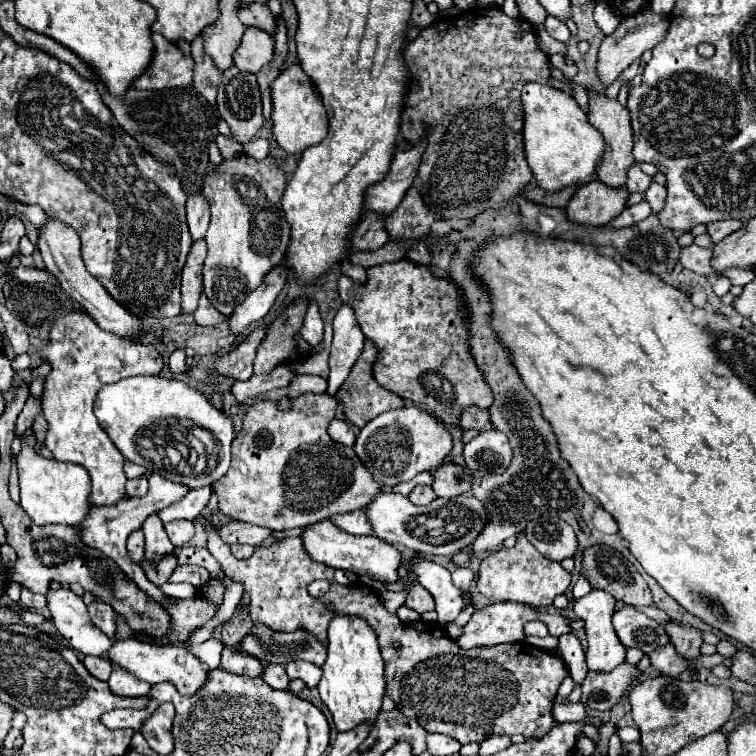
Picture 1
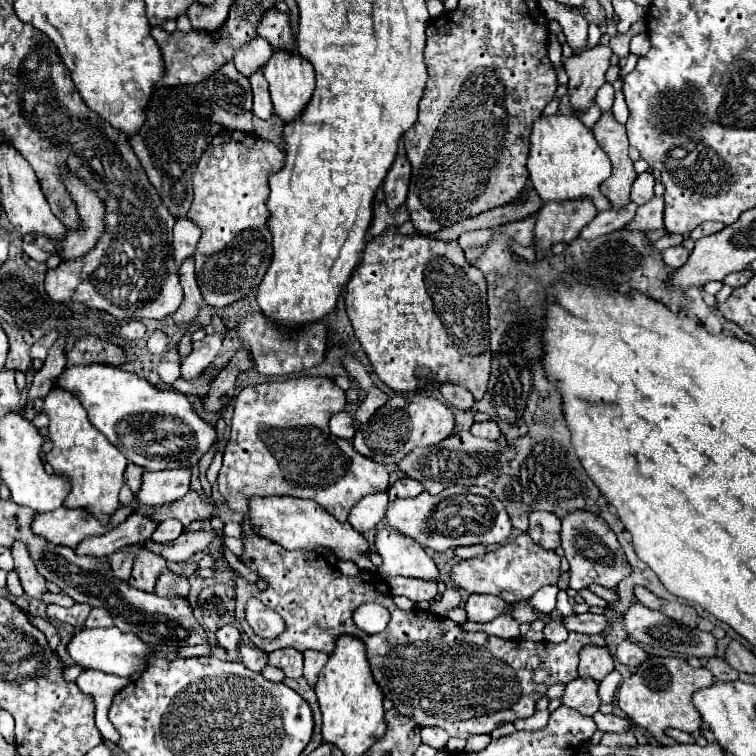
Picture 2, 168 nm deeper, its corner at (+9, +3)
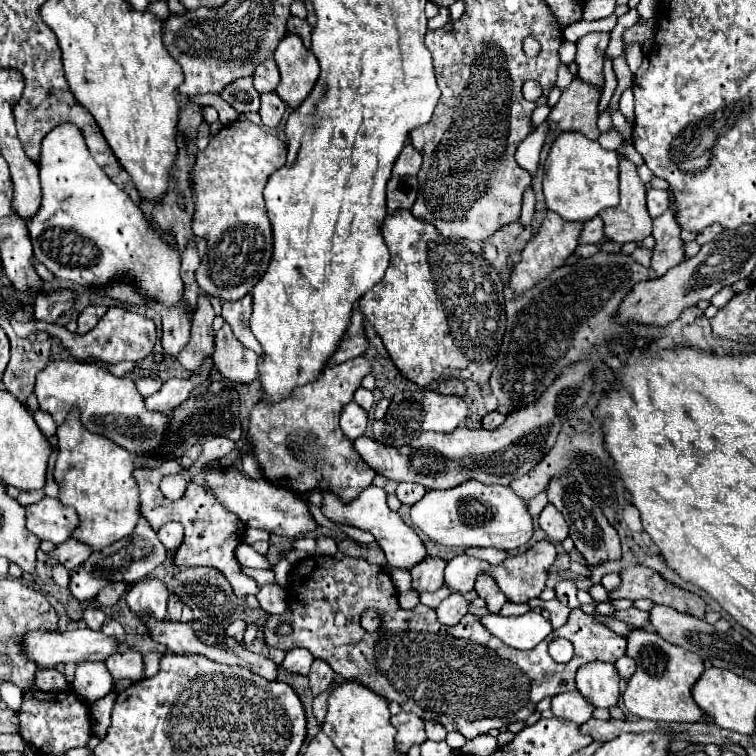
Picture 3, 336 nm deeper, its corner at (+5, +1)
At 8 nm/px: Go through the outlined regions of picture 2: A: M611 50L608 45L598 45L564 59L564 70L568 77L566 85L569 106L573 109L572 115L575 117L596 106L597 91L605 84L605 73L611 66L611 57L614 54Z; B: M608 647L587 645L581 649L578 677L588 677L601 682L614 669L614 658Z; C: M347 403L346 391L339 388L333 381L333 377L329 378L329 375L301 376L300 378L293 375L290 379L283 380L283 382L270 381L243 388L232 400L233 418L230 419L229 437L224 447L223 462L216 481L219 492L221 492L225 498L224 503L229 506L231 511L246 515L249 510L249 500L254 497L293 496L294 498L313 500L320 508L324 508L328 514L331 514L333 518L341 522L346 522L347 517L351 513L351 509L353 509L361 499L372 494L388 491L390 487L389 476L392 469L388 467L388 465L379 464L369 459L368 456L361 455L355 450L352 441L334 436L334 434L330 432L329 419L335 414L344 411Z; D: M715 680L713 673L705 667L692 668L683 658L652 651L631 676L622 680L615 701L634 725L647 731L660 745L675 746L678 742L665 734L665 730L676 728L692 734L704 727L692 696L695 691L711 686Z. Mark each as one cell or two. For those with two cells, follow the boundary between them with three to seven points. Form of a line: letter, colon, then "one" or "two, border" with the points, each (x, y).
A: one
B: one
C: one
D: one

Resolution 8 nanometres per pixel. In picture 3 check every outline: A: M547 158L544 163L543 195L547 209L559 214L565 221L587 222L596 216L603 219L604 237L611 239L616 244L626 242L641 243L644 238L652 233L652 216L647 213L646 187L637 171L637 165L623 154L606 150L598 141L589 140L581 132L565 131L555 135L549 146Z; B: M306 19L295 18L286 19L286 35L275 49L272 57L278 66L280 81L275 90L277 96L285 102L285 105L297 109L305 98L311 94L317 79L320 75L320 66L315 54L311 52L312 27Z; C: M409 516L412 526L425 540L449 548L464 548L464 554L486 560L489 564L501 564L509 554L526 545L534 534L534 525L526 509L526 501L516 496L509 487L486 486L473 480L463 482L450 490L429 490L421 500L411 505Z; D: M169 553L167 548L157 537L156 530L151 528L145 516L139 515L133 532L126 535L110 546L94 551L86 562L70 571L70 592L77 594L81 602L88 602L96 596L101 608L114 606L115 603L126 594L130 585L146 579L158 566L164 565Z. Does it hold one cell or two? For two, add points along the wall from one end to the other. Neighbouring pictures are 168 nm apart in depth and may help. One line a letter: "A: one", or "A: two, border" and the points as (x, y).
A: two, border (618, 156), (619, 198), (615, 205), (605, 207), (598, 215)
B: two, border (286, 33), (295, 33), (309, 49)
C: two, border (464, 549), (469, 546), (489, 546), (503, 549), (509, 553)
D: two, border (130, 584), (124, 580), (112, 581), (95, 595)

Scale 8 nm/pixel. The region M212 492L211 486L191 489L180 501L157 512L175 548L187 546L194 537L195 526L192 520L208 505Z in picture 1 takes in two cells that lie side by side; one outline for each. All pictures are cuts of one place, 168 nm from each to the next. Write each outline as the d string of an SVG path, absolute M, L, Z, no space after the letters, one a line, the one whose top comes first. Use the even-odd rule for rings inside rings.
M211 486L191 489L180 501L175 501L162 511L158 511L159 519L162 523L174 522L175 520L192 521L208 505L212 492Z
M175 520L163 523L163 526L175 548L187 546L190 539L194 537L195 526L190 520Z

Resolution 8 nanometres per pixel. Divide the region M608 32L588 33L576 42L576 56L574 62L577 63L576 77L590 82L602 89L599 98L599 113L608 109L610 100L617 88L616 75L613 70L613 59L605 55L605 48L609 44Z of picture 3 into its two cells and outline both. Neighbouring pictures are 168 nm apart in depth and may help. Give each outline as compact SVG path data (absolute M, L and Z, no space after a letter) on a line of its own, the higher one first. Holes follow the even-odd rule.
M597 31L588 33L576 42L576 77L581 77L581 80L600 88L604 86L603 58L605 48L609 44L609 35L608 32Z
M604 56L603 58L603 74L604 74L604 86L602 89L601 98L599 98L599 106L597 107L599 110L599 113L604 112L608 109L610 100L613 96L613 93L615 93L615 88L617 88L617 82L616 82L616 75L613 70L613 59L611 59L608 56Z

